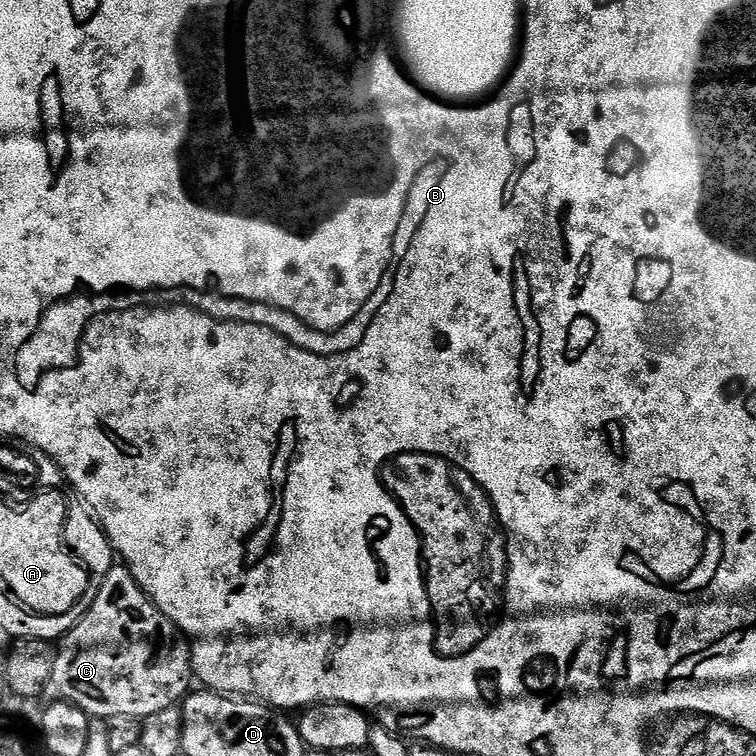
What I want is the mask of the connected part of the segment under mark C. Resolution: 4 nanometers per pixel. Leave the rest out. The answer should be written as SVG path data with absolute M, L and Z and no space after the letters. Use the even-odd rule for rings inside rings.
M113 563L112 569L106 573L99 581L100 589L91 597L92 605L87 605L84 616L79 622L73 626L70 631L63 636L56 648L56 661L54 662L54 674L50 678L50 682L44 687L44 696L52 702L63 702L65 704L73 704L82 709L90 718L101 716L101 721L106 722L114 714L126 714L127 716L135 716L143 718L150 714L158 714L158 710L166 710L167 708L175 708L188 695L194 684L194 673L192 670L192 654L190 644L187 639L180 633L174 624L170 622L170 618L166 618L156 609L156 603L153 602L140 583L134 578L131 568L123 563Z

